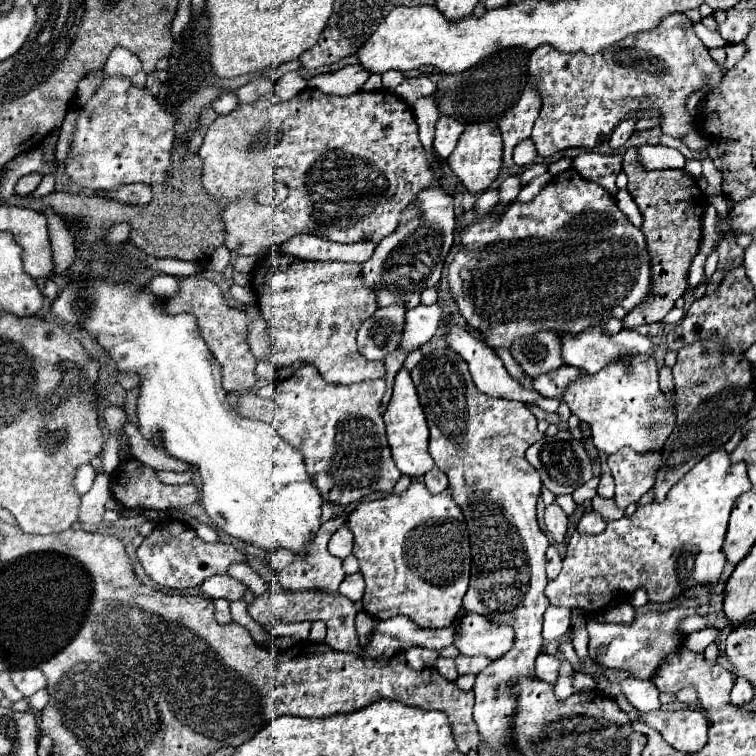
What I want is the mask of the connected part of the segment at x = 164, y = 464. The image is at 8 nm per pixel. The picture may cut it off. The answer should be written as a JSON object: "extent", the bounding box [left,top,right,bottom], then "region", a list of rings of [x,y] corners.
{"extent":[125,424,189,472],"region":[[[125,424],[125,434],[129,436],[129,446],[131,454],[135,460],[141,464],[153,468],[153,470],[173,470],[173,472],[185,472],[189,470],[189,464],[183,460],[177,460],[169,456],[159,444],[153,444],[151,440],[145,440],[135,424]]]}

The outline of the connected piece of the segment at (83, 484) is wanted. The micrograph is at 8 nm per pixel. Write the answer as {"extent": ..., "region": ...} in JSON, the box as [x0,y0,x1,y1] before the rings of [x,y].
{"extent":[75,464,95,494],"region":[[[83,464],[77,468],[77,476],[75,476],[75,488],[79,494],[85,494],[91,490],[93,486],[93,480],[95,480],[95,470],[91,464]]]}

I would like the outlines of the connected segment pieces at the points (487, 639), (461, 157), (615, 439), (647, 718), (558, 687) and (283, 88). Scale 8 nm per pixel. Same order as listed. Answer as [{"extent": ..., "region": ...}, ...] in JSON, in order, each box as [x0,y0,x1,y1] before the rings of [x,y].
[{"extent":[453,614,513,660],"region":[[[465,614],[455,622],[453,646],[463,656],[487,656],[491,660],[503,656],[513,644],[513,630],[497,626],[479,614]]]},{"extent":[447,120,503,194],"region":[[[487,120],[483,124],[465,124],[465,130],[459,136],[455,150],[447,158],[447,164],[459,176],[459,180],[467,186],[469,192],[479,194],[487,190],[487,186],[497,178],[501,170],[501,156],[503,156],[503,142],[501,142],[499,126],[493,120],[491,122]]]},{"extent":[563,356,677,454],"region":[[[633,356],[603,368],[599,374],[571,382],[563,400],[579,420],[589,424],[593,444],[605,454],[615,454],[625,446],[647,454],[653,446],[663,446],[677,424],[677,408],[667,404],[667,396],[659,388],[657,362],[653,358]]]},{"extent":[639,708,709,754],"region":[[[687,708],[677,712],[667,712],[667,710],[639,712],[639,720],[661,732],[665,742],[679,752],[691,754],[707,744],[709,724],[701,710]]]},{"extent":[555,666,573,700],"region":[[[563,666],[561,668],[561,676],[559,676],[559,682],[555,684],[555,694],[559,694],[557,698],[559,700],[565,700],[565,698],[569,698],[571,694],[573,694],[573,688],[571,688],[571,680],[569,680],[569,674],[573,672],[573,668],[571,666]]]},{"extent":[275,70,307,100],"region":[[[303,70],[289,72],[289,74],[283,74],[283,76],[275,82],[275,94],[277,94],[281,100],[289,100],[289,98],[297,96],[305,86],[307,86],[307,76],[303,74]]]}]

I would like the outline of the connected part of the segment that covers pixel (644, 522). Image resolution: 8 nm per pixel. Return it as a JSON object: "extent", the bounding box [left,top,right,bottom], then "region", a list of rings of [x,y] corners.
{"extent":[545,448,751,616],"region":[[[723,448],[713,450],[705,456],[705,460],[697,462],[669,492],[663,502],[651,502],[647,506],[639,506],[631,518],[621,518],[609,522],[601,534],[579,534],[575,532],[567,544],[567,554],[563,558],[561,574],[547,584],[545,592],[553,606],[565,608],[581,608],[585,614],[595,616],[599,608],[609,606],[611,598],[617,592],[631,594],[635,588],[643,586],[653,602],[669,602],[679,596],[683,590],[695,584],[715,584],[723,572],[725,556],[721,552],[721,544],[727,532],[727,520],[735,500],[751,490],[751,482],[747,476],[747,464],[731,464],[731,454]]]}

